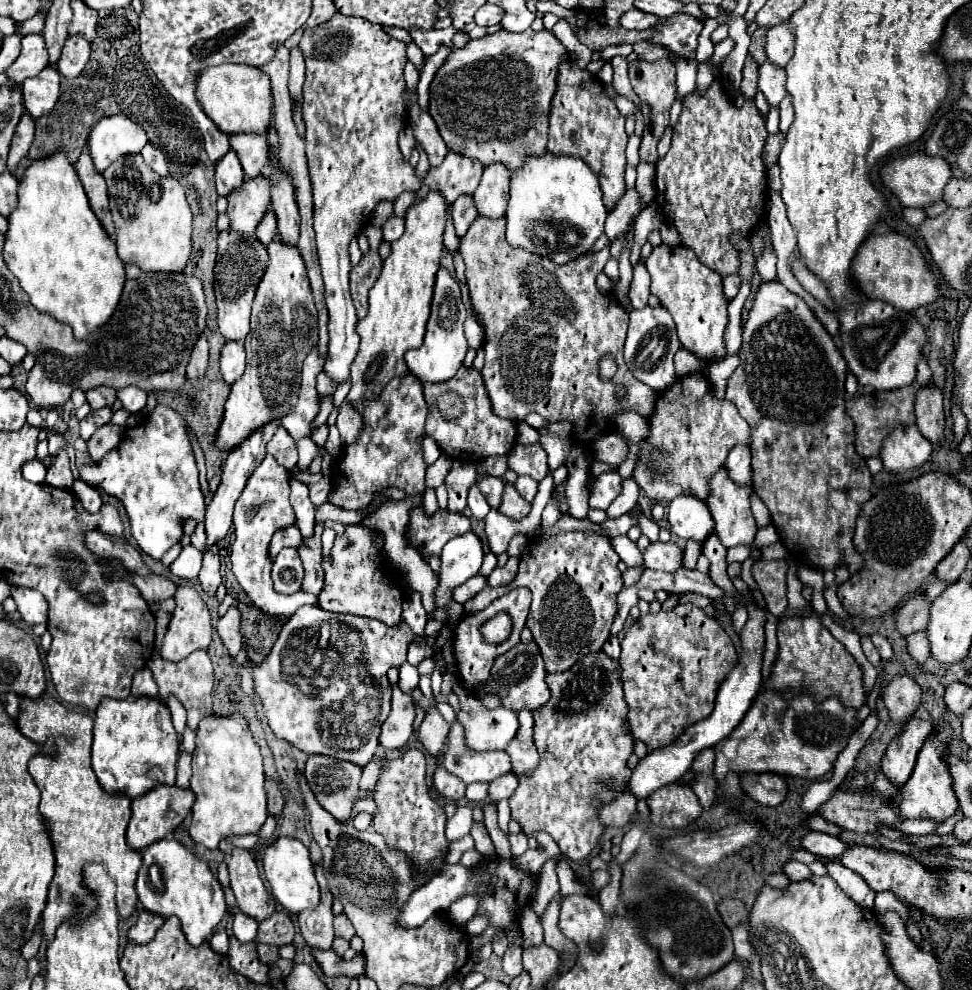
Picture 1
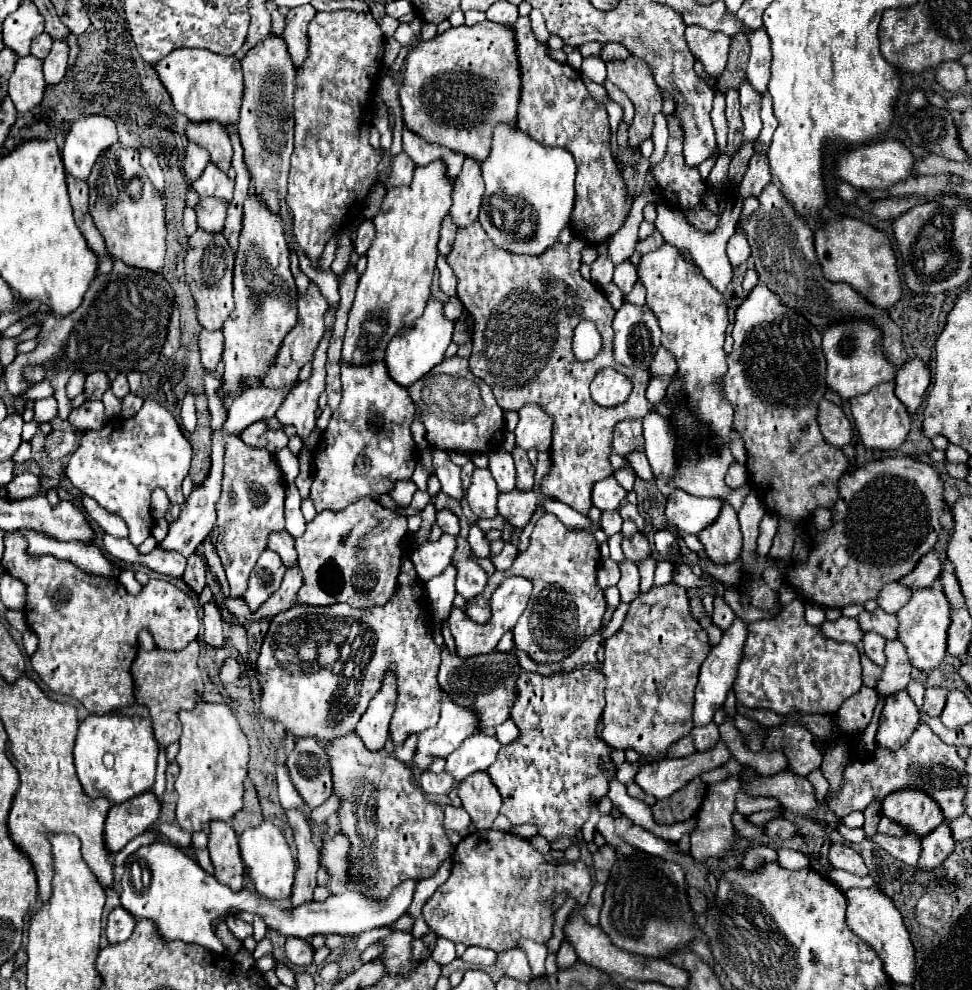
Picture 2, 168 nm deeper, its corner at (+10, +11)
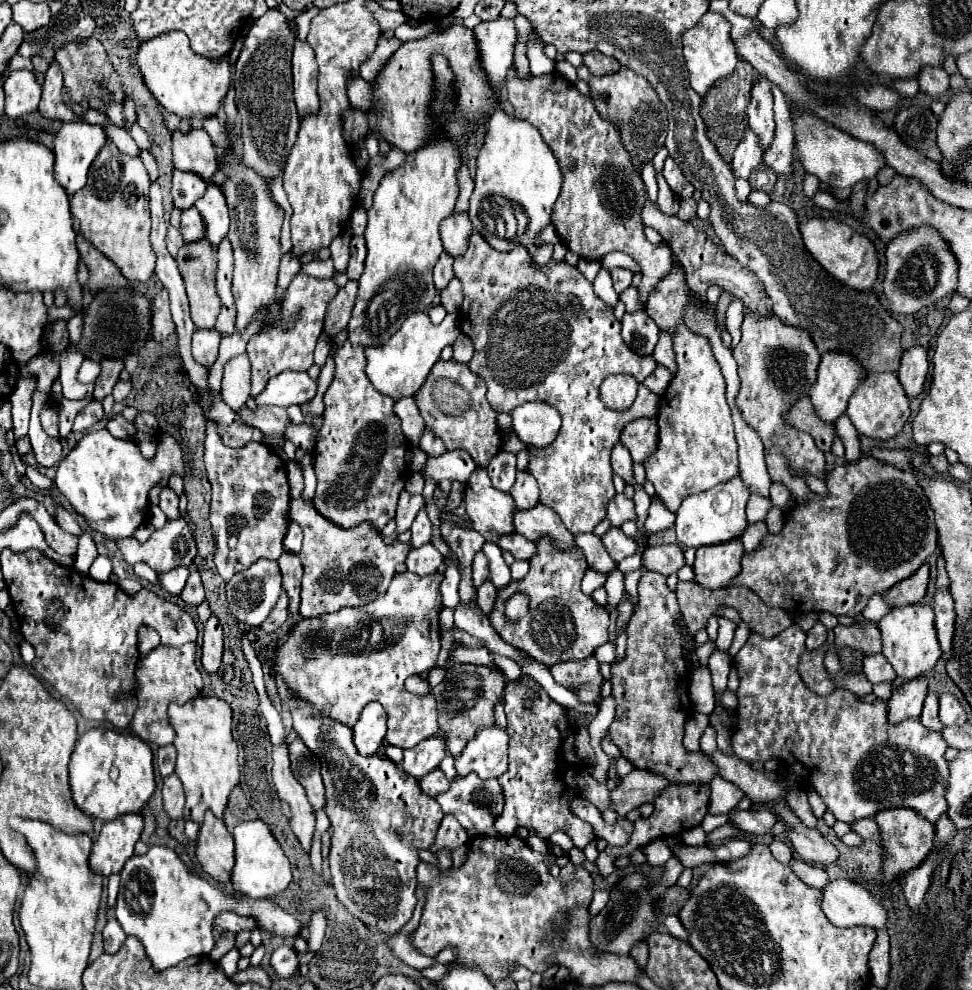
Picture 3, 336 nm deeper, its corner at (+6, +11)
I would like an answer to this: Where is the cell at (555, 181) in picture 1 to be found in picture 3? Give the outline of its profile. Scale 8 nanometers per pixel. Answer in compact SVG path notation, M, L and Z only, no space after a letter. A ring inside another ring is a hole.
M497 108L489 120L487 120L487 130L485 130L485 140L477 156L477 174L475 174L475 190L471 196L471 206L469 206L469 220L473 224L473 230L481 234L491 248L495 250L511 250L511 246L517 244L533 244L537 232L545 226L549 226L549 216L553 212L553 204L561 192L561 168L549 150L545 146L541 134L537 128L533 128L525 120L517 120L515 116L503 112ZM499 194L501 198L507 198L515 204L519 204L529 218L527 230L523 236L517 236L513 242L511 240L501 240L495 232L495 220L483 210L483 198L481 196L493 196Z

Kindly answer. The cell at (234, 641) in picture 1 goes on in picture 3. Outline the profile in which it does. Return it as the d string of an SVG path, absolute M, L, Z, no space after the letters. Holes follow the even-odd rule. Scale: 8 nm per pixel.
M211 616L205 622L205 630L203 630L203 646L201 646L203 670L209 674L219 672L221 654L223 654L223 630L219 626L219 620L215 616Z

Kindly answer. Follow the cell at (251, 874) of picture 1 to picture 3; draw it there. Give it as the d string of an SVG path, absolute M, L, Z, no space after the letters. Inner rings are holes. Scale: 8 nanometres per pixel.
M205 812L205 820L199 828L199 836L195 840L195 856L201 864L201 868L219 884L229 884L229 872L233 868L233 836L227 830L225 822L221 818L215 818L211 812Z

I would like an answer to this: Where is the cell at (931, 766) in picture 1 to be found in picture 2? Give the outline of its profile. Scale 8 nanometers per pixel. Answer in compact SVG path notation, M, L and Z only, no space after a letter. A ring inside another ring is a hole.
M903 788L889 794L883 800L881 814L919 836L929 834L933 828L937 828L937 824L945 820L939 804L917 788Z

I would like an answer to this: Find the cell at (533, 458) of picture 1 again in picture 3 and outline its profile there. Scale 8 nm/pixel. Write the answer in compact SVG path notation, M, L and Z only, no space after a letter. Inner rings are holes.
M521 470L517 472L517 482L513 484L511 492L509 492L515 500L515 506L519 510L531 510L537 506L539 502L539 488L537 482L533 480L533 476L529 476L529 472Z

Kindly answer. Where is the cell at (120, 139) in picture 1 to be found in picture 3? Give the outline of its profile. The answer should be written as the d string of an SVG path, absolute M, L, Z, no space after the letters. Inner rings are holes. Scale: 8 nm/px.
M67 122L63 124L53 140L53 154L55 154L55 180L65 188L71 196L73 192L81 190L87 182L87 172L91 162L95 160L97 152L105 146L107 136L101 126L93 126L87 122Z

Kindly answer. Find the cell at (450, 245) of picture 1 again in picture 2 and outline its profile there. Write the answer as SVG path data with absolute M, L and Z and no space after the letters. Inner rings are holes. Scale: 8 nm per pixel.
M439 256L437 258L437 268L439 268L439 282L441 282L441 290L445 292L445 294L449 294L449 296L457 296L457 290L455 290L455 286L457 286L457 282L455 282L455 274L453 274L453 270L451 270L451 266L447 264L447 258L445 256Z

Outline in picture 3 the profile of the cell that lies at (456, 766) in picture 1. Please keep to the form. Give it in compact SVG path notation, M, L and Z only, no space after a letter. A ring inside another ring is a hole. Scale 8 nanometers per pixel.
M481 728L467 740L463 752L455 756L457 778L475 772L479 778L499 778L507 770L507 744L509 736L503 728Z

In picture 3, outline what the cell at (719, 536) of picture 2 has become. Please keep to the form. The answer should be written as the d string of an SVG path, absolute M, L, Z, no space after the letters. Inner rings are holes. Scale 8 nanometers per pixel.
M733 540L733 544L715 544L713 548L699 548L693 564L695 582L709 590L729 586L741 572L741 556L741 540Z

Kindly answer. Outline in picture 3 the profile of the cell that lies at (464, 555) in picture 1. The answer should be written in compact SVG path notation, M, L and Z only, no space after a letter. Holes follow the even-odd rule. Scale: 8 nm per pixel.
M425 544L421 548L409 550L407 560L405 560L407 570L417 576L435 574L441 564L443 564L443 556L439 554L439 550L433 544Z

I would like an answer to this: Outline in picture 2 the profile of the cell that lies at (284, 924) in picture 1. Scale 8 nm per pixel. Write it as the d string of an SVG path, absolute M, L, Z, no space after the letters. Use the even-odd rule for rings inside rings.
M227 918L225 920L229 930L239 938L239 940L245 940L247 936L253 936L253 924L241 920L241 918Z

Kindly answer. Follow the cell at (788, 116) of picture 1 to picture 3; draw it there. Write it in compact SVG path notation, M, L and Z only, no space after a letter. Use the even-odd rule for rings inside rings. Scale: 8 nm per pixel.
M771 88L773 94L773 110L775 110L775 140L769 146L769 152L763 156L763 164L773 168L775 174L791 176L793 174L793 132L789 124L789 102L785 100L785 94L781 94L775 88Z

